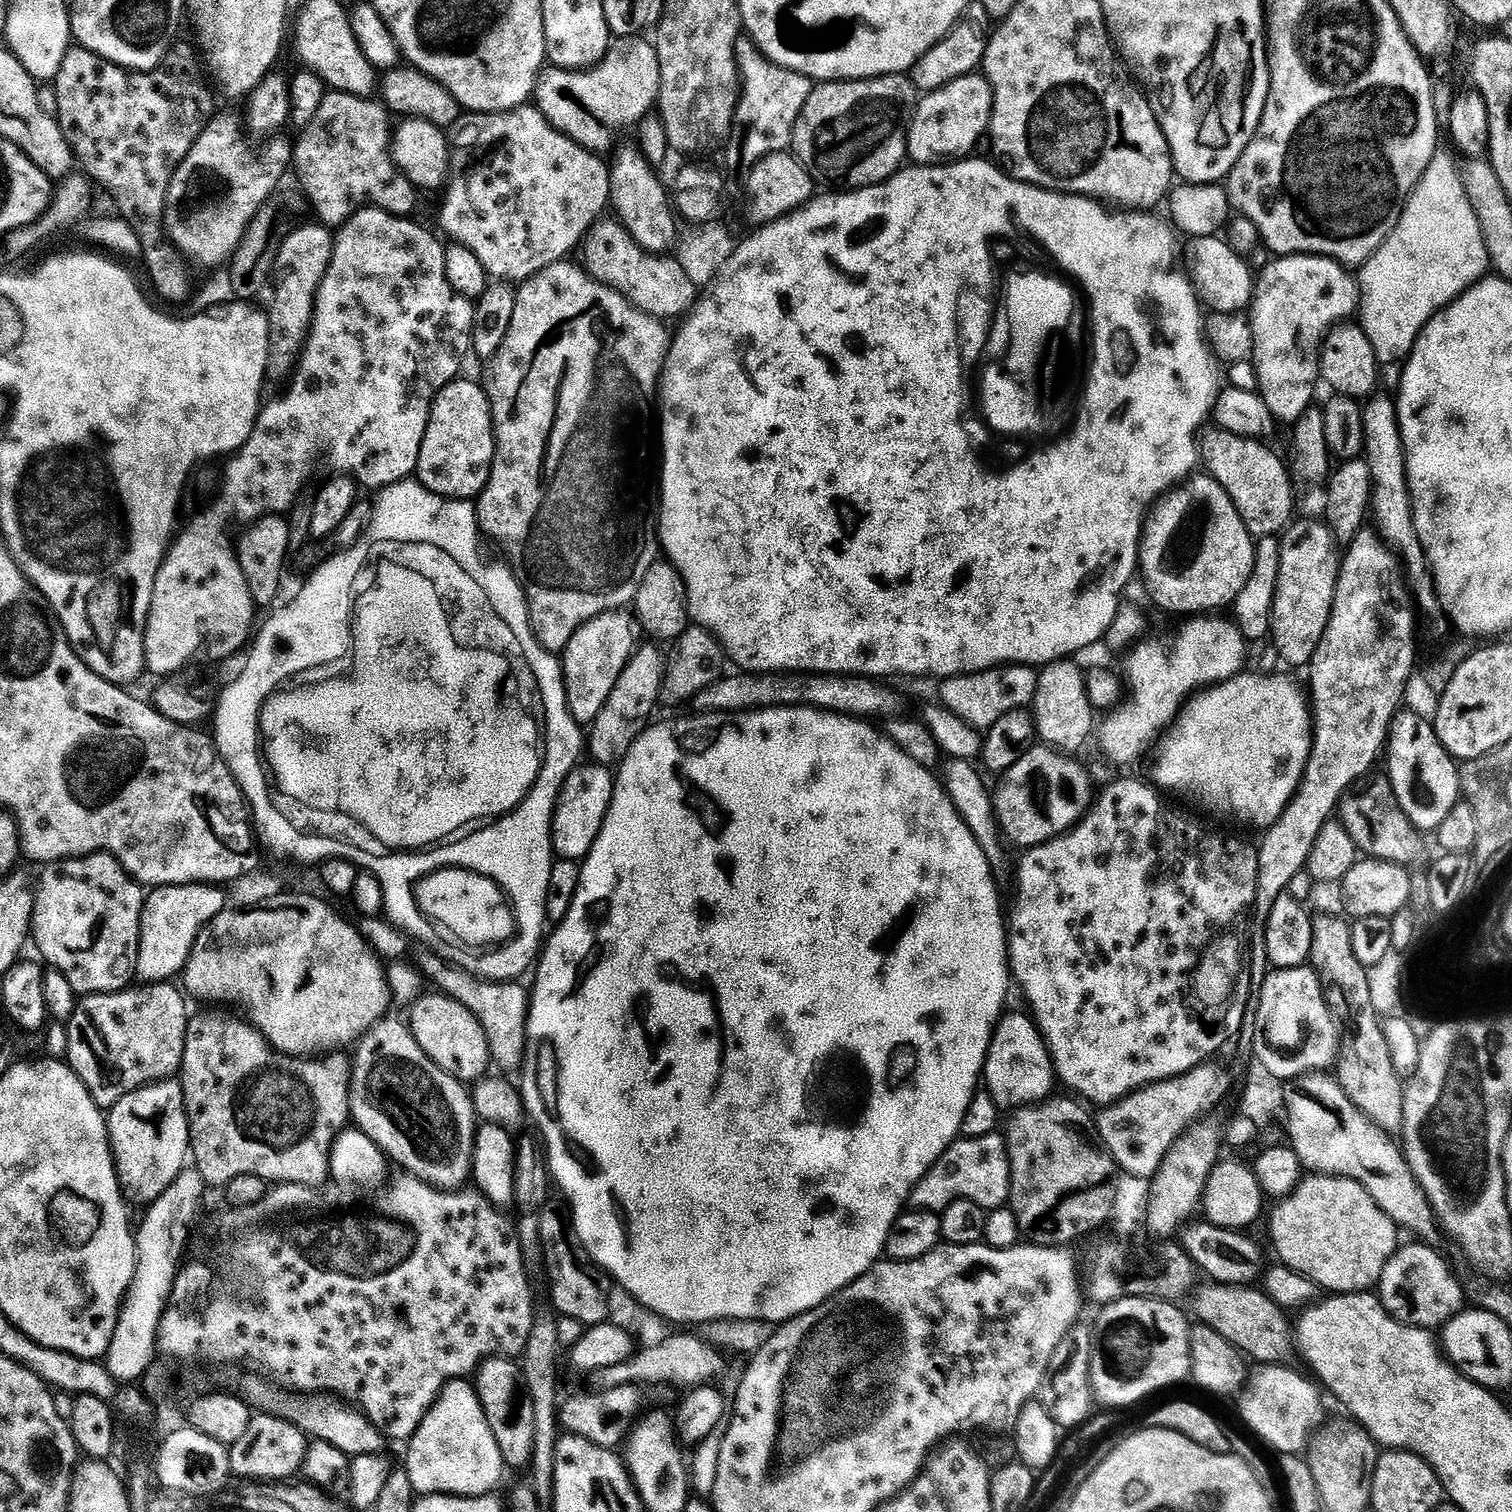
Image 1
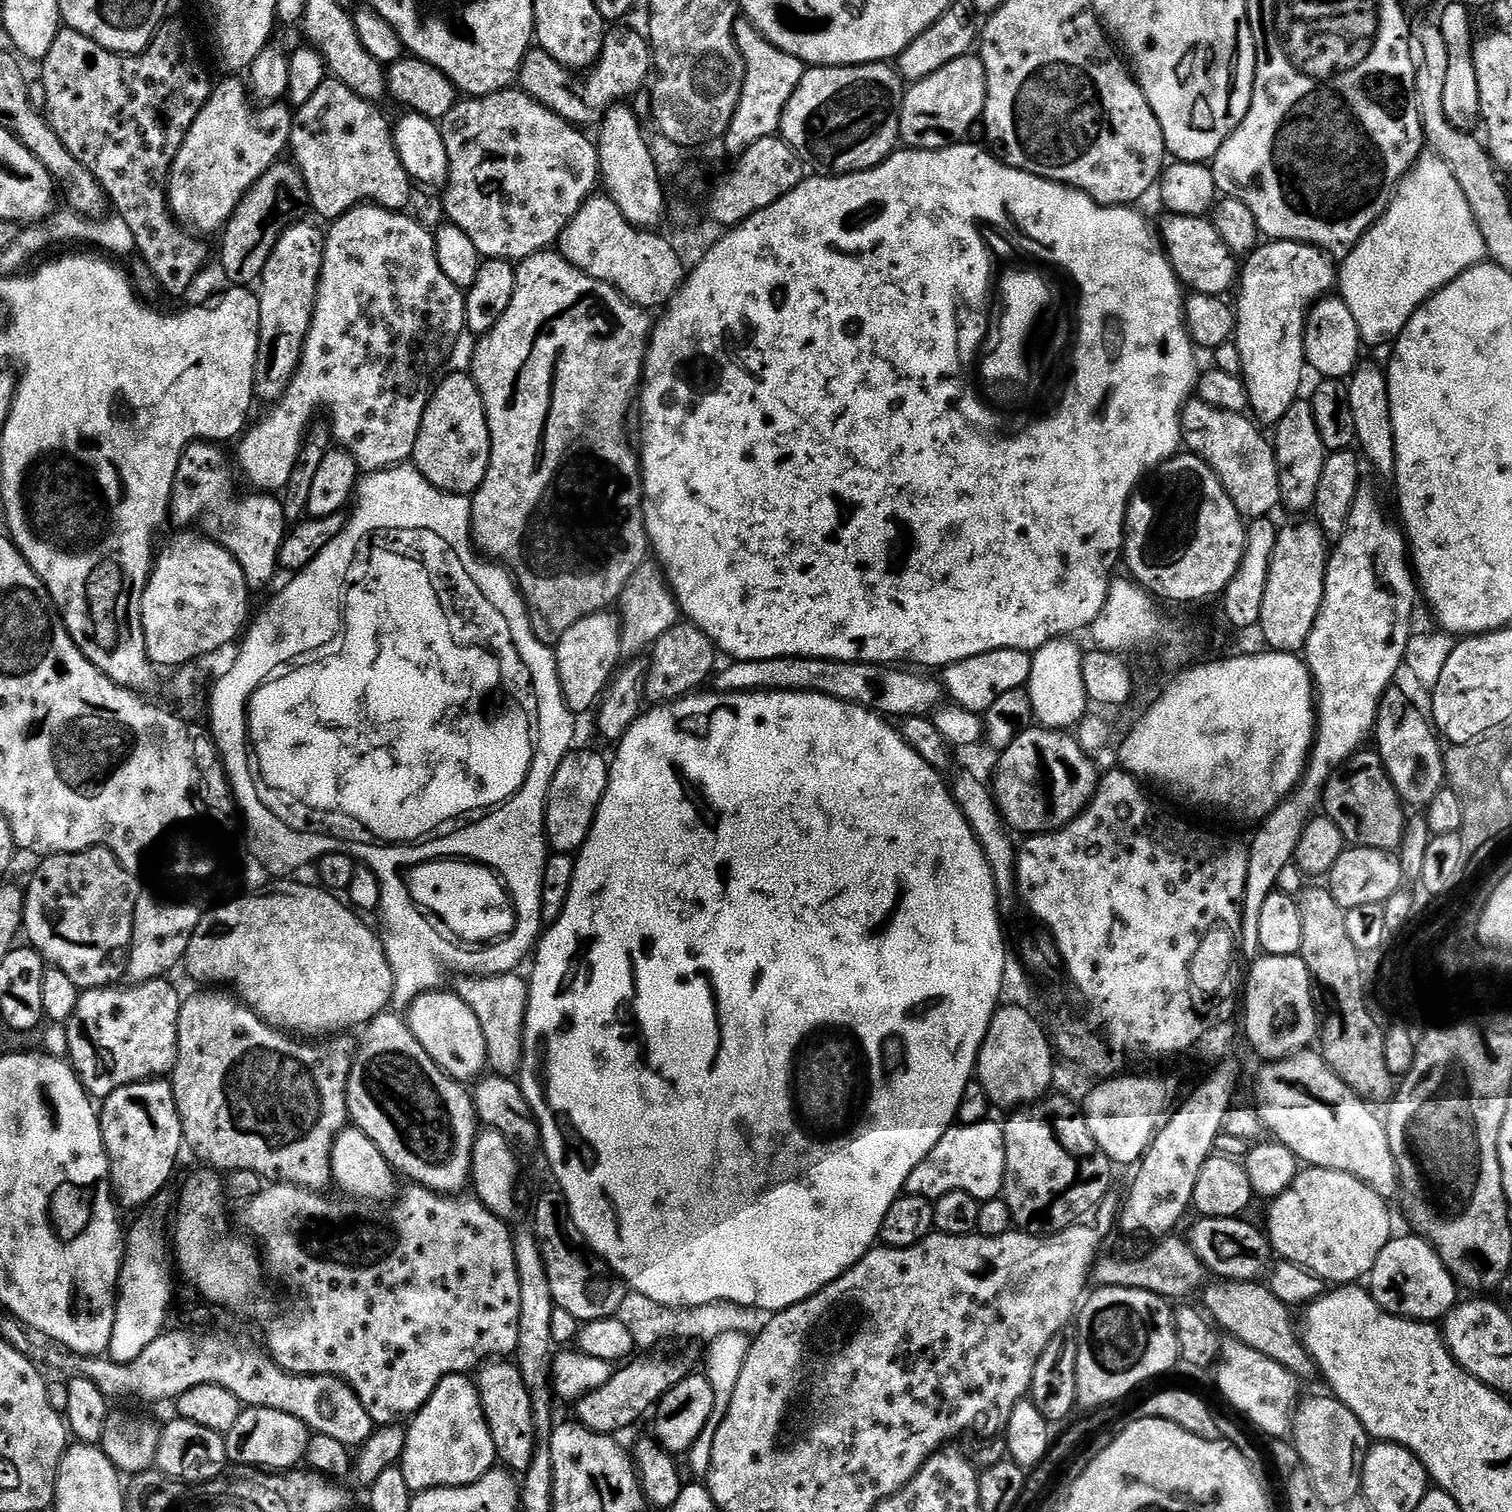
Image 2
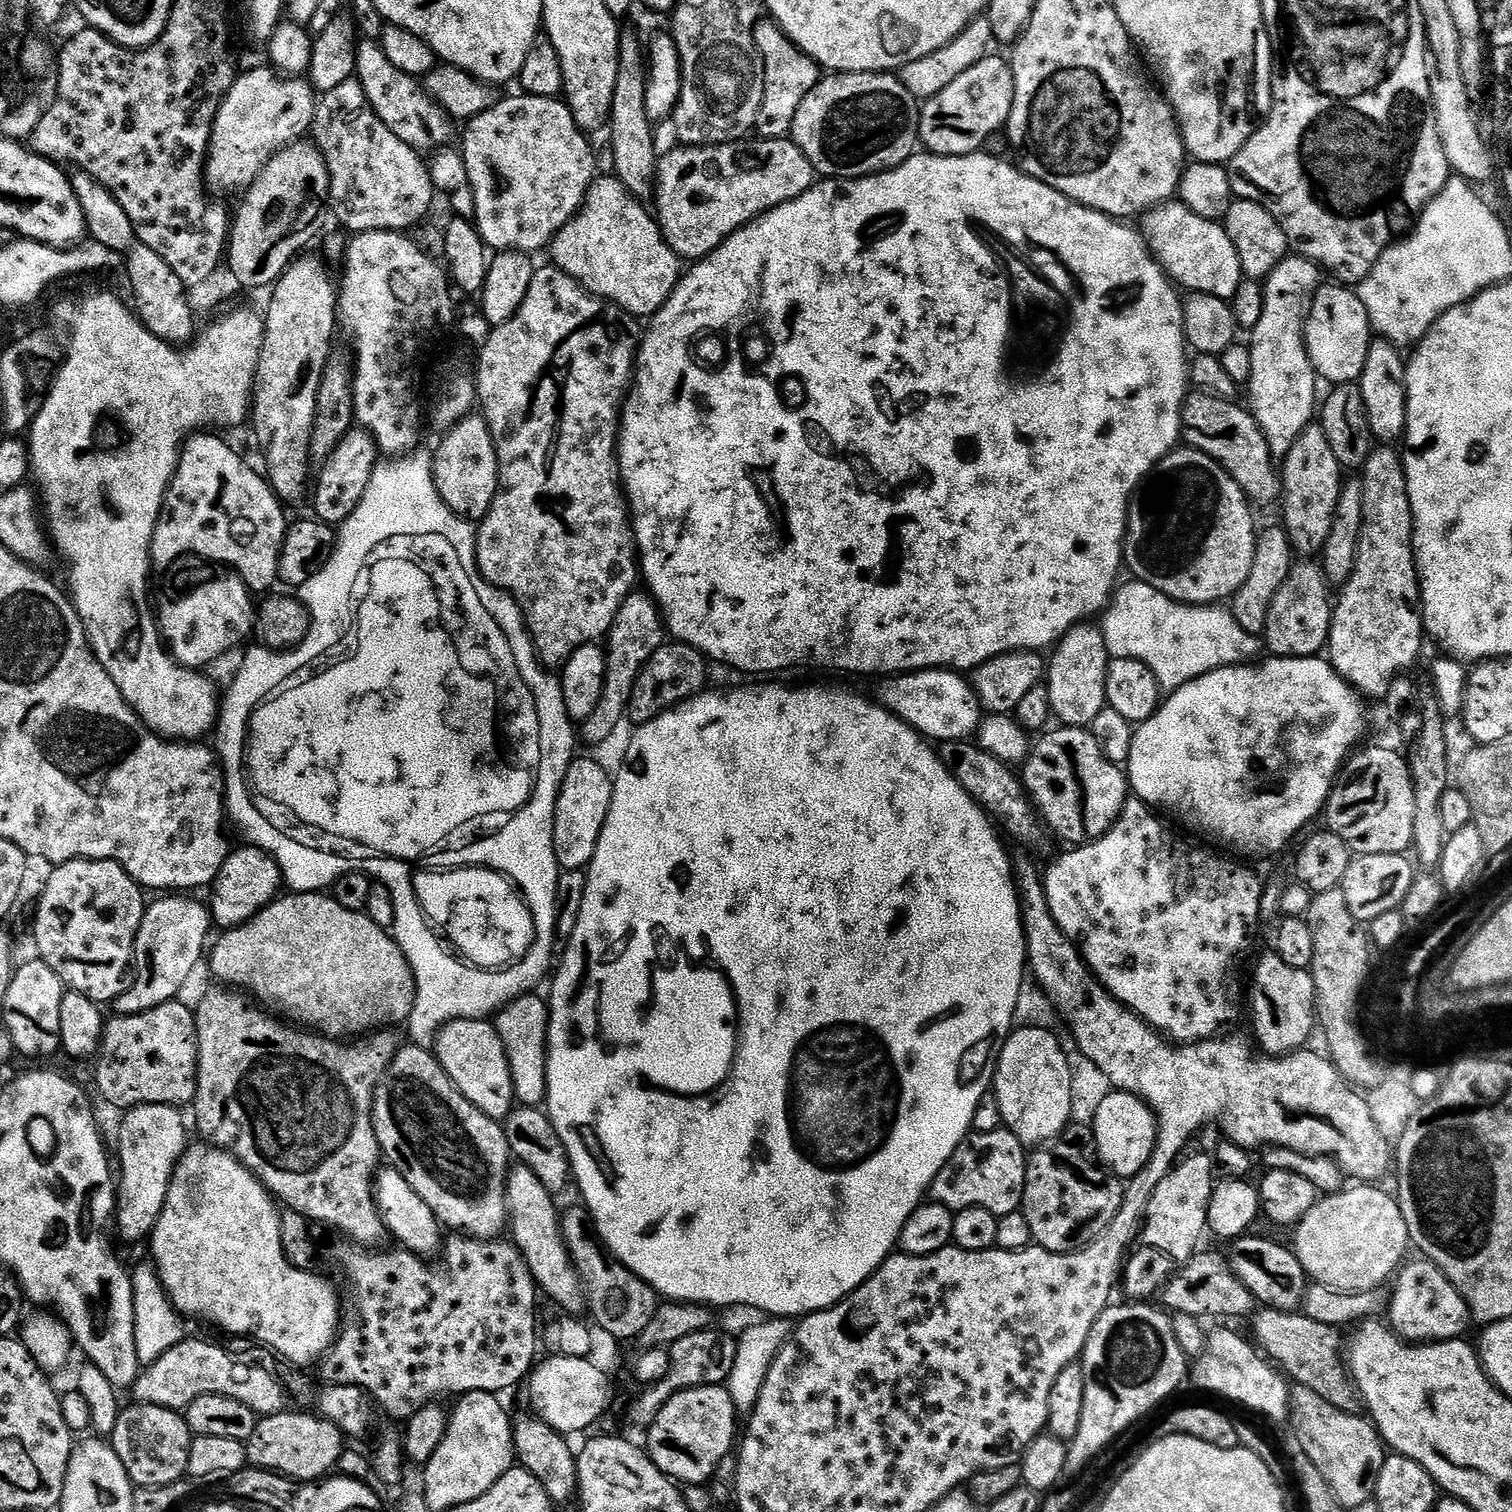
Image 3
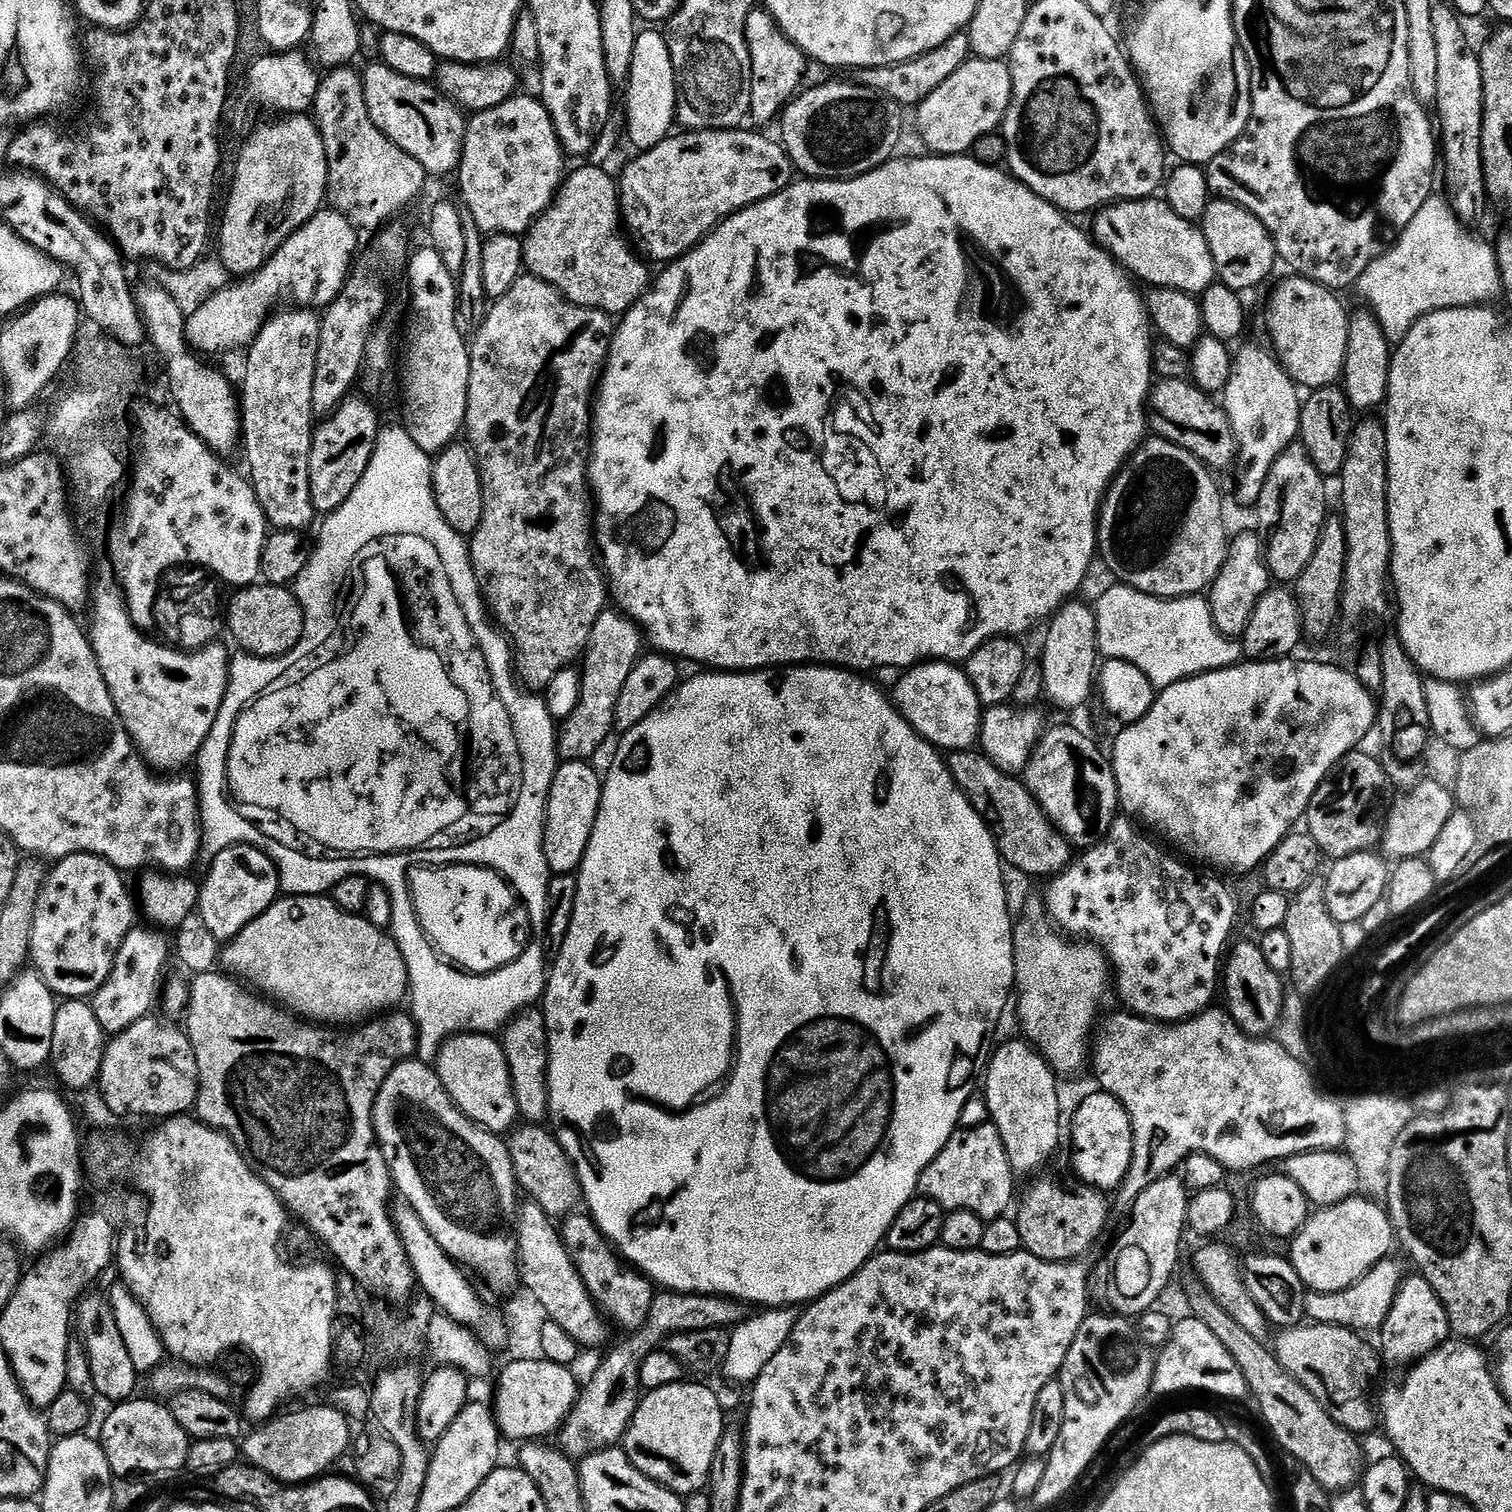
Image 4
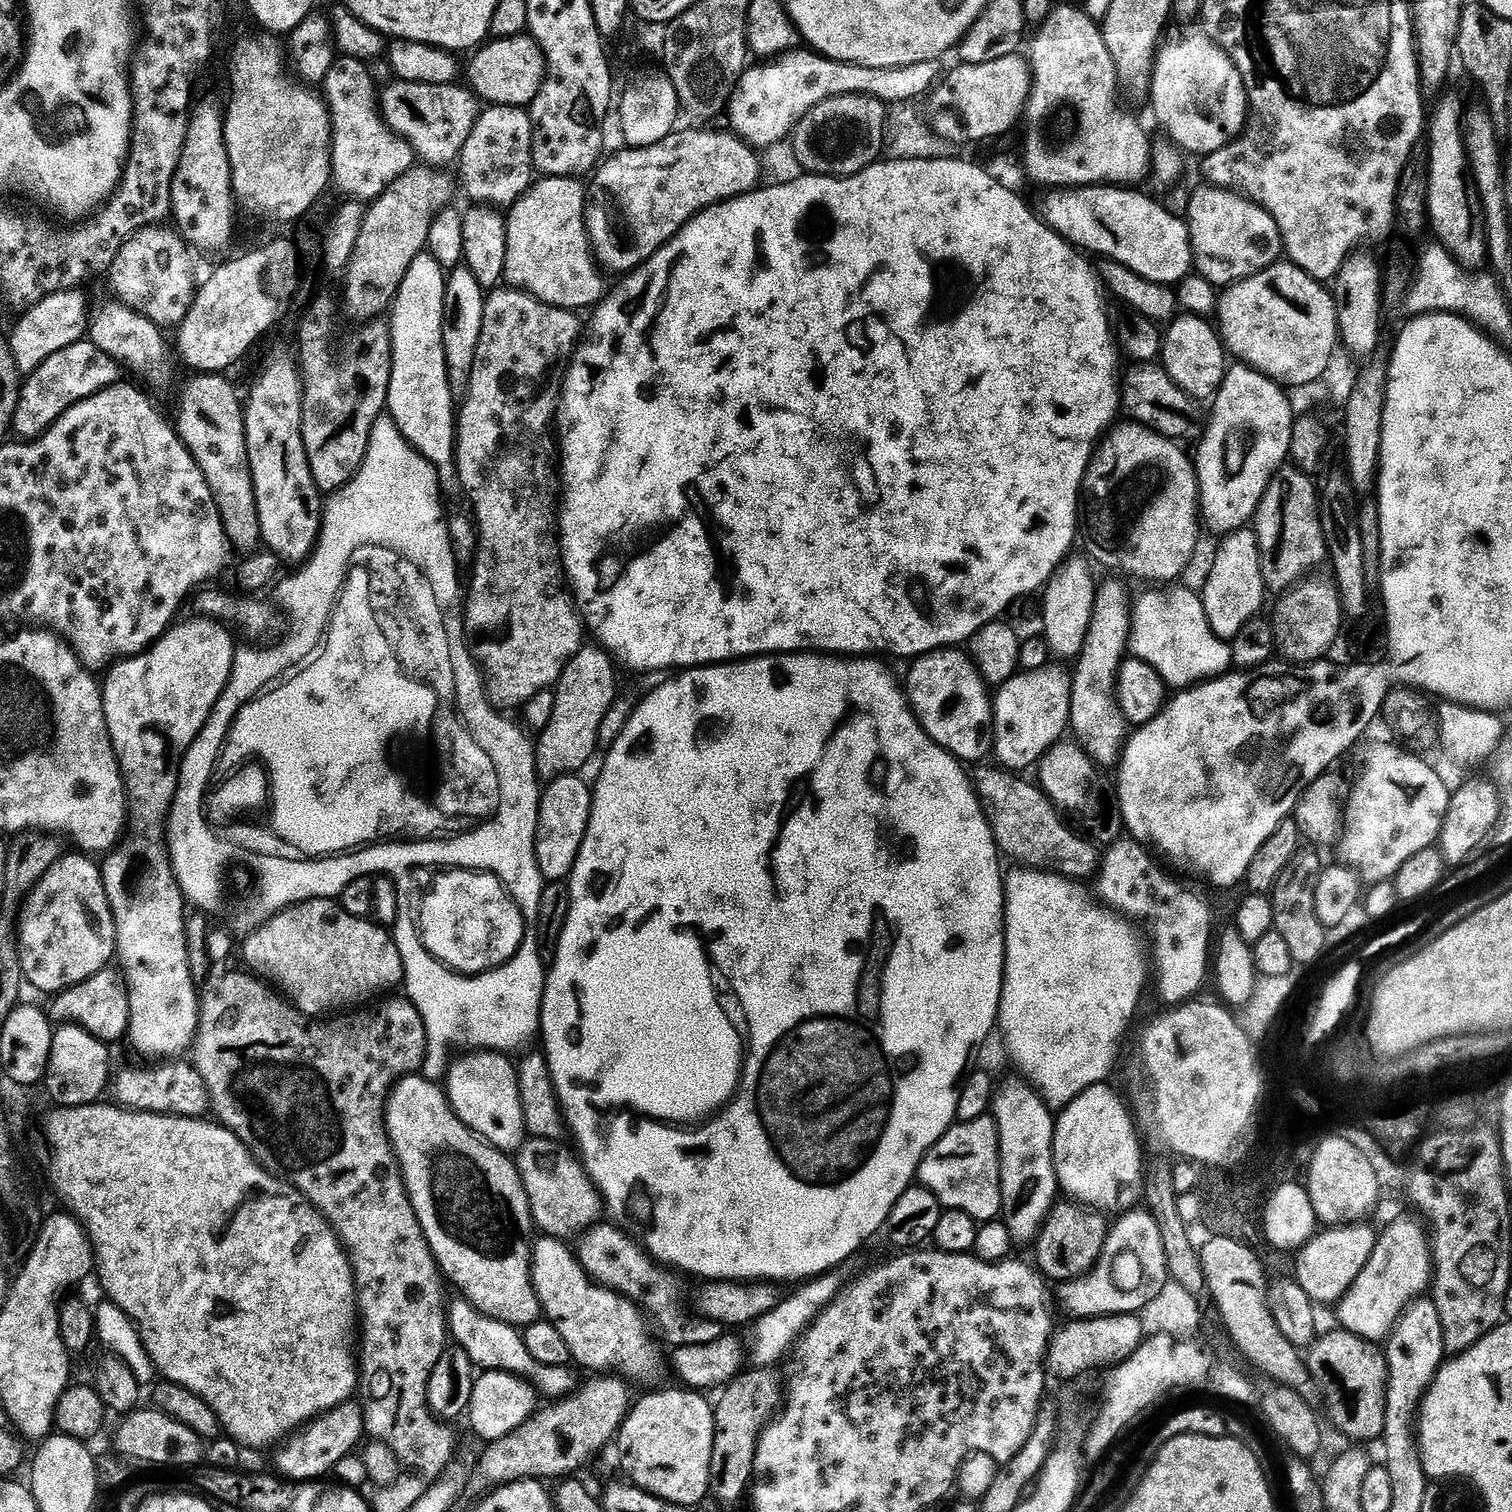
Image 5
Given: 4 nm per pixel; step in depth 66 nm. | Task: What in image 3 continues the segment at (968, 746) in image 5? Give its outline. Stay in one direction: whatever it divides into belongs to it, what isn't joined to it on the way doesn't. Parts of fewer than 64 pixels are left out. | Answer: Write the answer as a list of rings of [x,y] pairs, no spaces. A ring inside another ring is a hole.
[[[930,668],[901,675],[897,680],[900,680],[897,684],[892,678],[879,681],[879,703],[915,728],[921,736],[932,742],[967,741],[977,731],[982,719],[982,707],[973,685],[961,673]]]

